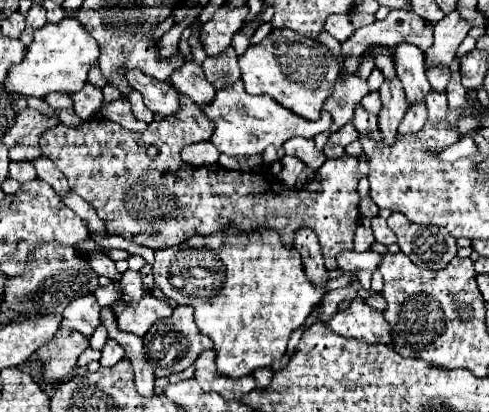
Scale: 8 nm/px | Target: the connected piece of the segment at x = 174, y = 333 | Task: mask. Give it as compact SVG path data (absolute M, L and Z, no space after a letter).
M177 306L169 320L157 320L157 324L149 328L149 332L143 336L143 346L147 362L155 368L155 378L163 378L191 366L201 352L213 348L213 340L209 340L209 336L201 334L197 328L191 306Z

